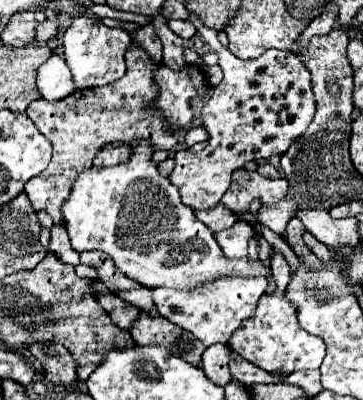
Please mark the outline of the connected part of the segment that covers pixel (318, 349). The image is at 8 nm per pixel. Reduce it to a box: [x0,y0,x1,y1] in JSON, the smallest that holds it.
[229,249,325,373]

